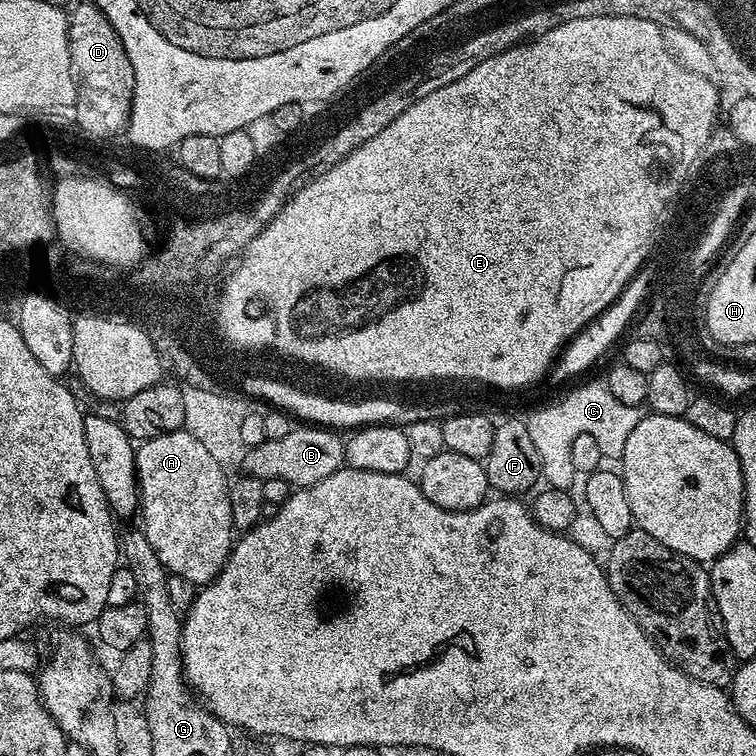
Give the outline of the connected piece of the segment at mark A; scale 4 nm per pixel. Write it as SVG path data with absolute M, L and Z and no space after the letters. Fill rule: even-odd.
M185 430L150 438L149 440L143 441L143 443L136 448L136 478L140 489L138 516L139 519L144 519L142 530L146 534L146 538L150 538L150 546L154 546L154 554L158 554L162 566L168 569L171 575L190 578L190 582L194 582L197 586L203 586L211 582L211 580L224 569L224 564L228 560L229 554L232 552L234 529L232 527L230 510L230 480L224 477L224 474L226 474L226 468L216 462L209 450L206 450L206 448L202 446L202 443L198 442L197 438L192 437L191 434Z

